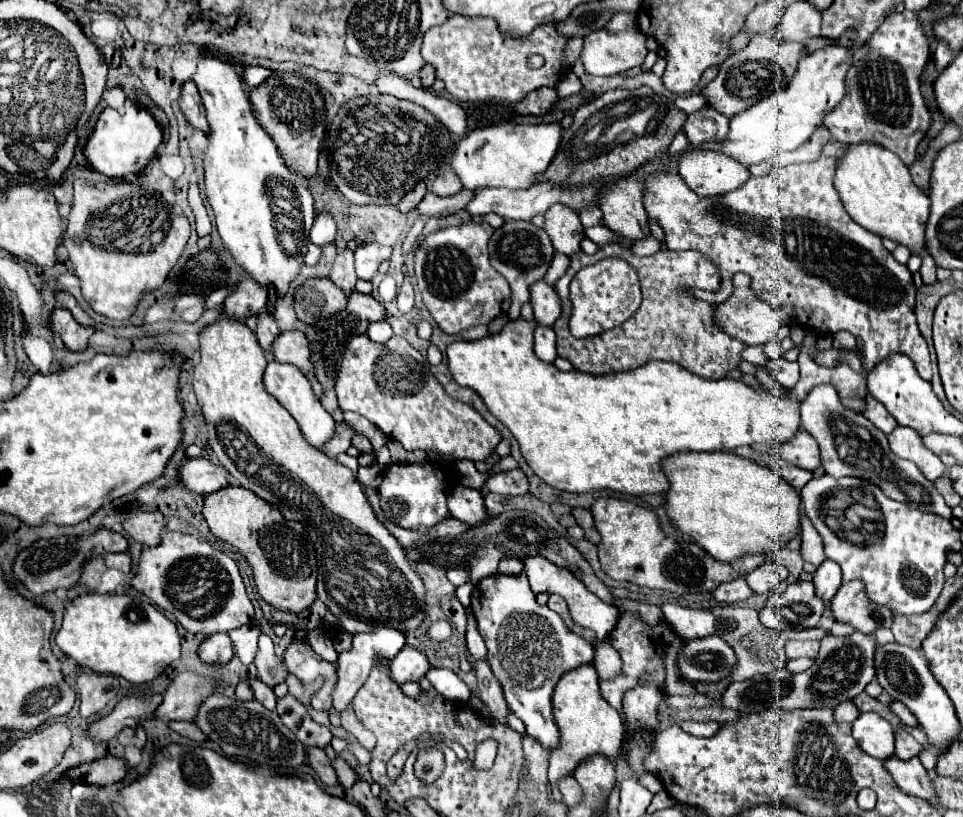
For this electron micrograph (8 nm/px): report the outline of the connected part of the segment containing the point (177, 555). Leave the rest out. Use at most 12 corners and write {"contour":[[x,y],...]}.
{"contour":[[167,531],[131,585],[191,633],[253,623],[237,563]]}

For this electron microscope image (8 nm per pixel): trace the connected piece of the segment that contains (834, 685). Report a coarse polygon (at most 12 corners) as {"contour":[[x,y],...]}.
{"contour":[[827,635],[815,665],[731,683],[739,713],[837,707],[875,677],[873,635]]}

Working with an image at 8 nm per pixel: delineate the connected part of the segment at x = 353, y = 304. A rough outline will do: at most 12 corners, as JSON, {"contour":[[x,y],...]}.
{"contour":[[351,293],[345,311],[307,325],[323,407],[337,409],[335,375],[353,335],[385,317],[371,295]]}

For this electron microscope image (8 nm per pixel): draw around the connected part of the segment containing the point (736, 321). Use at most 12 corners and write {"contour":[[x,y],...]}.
{"contour":[[751,277],[717,305],[717,323],[745,345],[765,345],[787,323],[759,301]]}

